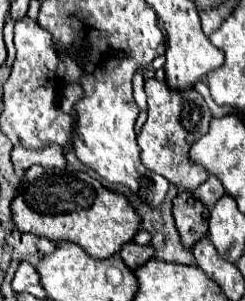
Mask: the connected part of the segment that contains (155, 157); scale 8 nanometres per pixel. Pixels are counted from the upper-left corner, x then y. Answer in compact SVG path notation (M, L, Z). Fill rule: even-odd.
M148 78L144 90L148 96L148 120L142 126L142 132L138 134L142 164L152 172L162 174L174 186L194 192L202 182L206 182L208 174L206 168L202 168L202 164L190 164L188 150L194 140L198 140L202 134L208 132L212 112L206 106L202 94L194 88L174 92L166 82Z

